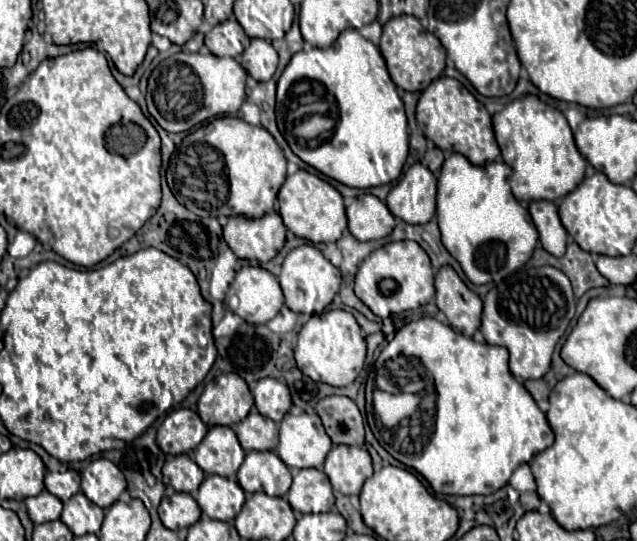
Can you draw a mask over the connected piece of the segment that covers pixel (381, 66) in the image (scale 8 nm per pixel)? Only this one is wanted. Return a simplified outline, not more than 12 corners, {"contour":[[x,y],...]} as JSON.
{"contour":[[346,29],[296,53],[276,98],[326,85],[334,129],[290,149],[360,189],[392,183],[408,157],[404,103],[376,45]]}

